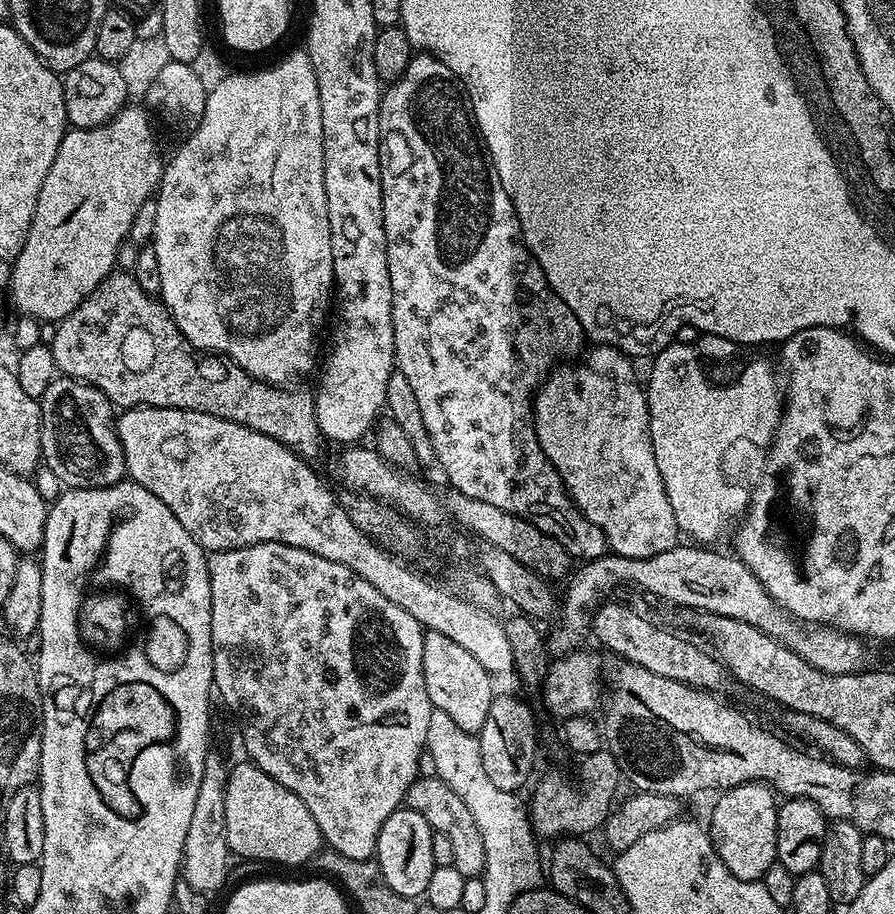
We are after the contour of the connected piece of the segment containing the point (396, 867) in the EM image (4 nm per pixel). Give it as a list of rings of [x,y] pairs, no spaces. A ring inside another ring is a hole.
[[[407,806],[397,808],[394,814],[390,814],[390,818],[386,818],[386,822],[382,822],[374,859],[380,864],[382,878],[386,878],[394,893],[411,898],[423,897],[430,882],[430,874],[434,874],[436,869],[432,834],[433,830],[426,818]]]

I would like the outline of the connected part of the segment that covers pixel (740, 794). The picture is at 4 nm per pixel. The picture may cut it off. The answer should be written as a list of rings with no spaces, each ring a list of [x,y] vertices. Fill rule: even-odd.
[[[740,784],[729,788],[712,808],[712,845],[716,847],[718,858],[734,874],[734,878],[763,881],[766,870],[777,863],[776,859],[776,809],[777,793],[767,784]]]

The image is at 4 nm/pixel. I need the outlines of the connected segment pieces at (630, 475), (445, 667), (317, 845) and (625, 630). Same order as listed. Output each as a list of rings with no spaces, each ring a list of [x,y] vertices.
[[[610,344],[590,348],[575,362],[561,363],[540,385],[532,406],[536,437],[546,458],[558,470],[572,503],[602,530],[609,549],[626,558],[650,558],[677,547],[678,529],[674,510],[670,510],[670,498],[666,498],[662,486],[662,474],[658,474],[654,462],[646,388],[636,381],[633,361],[619,348]]]
[[[425,631],[422,642],[422,670],[433,709],[445,713],[461,733],[480,733],[494,697],[490,673],[458,642],[429,631]]]
[[[251,762],[231,765],[226,782],[226,842],[233,857],[269,860],[272,864],[304,864],[322,848],[322,837],[314,814],[306,810],[306,802],[270,774]]]
[[[601,603],[592,616],[590,632],[591,635],[596,635],[596,640],[602,647],[613,652],[613,657],[642,666],[642,670],[650,670],[650,674],[658,674],[658,678],[670,678],[674,682],[682,682],[691,688],[713,694],[720,694],[730,684],[728,669],[711,651],[703,652],[694,641],[659,628],[654,621],[639,616],[628,604]]]

